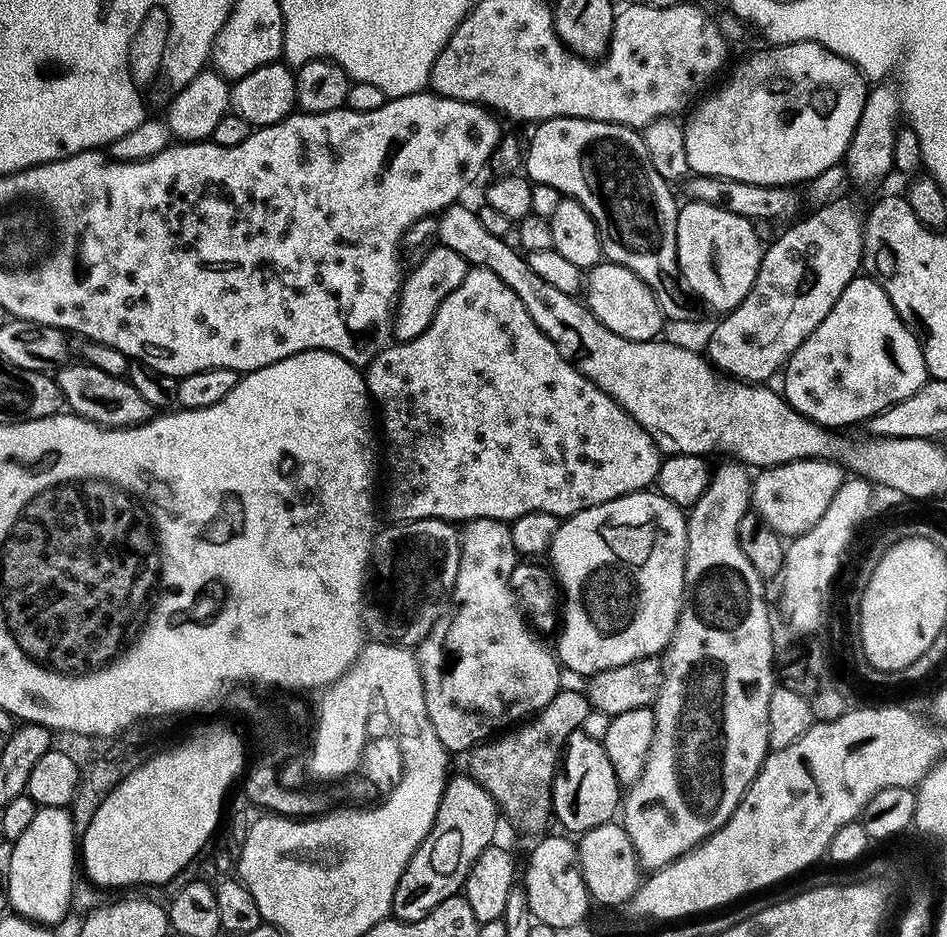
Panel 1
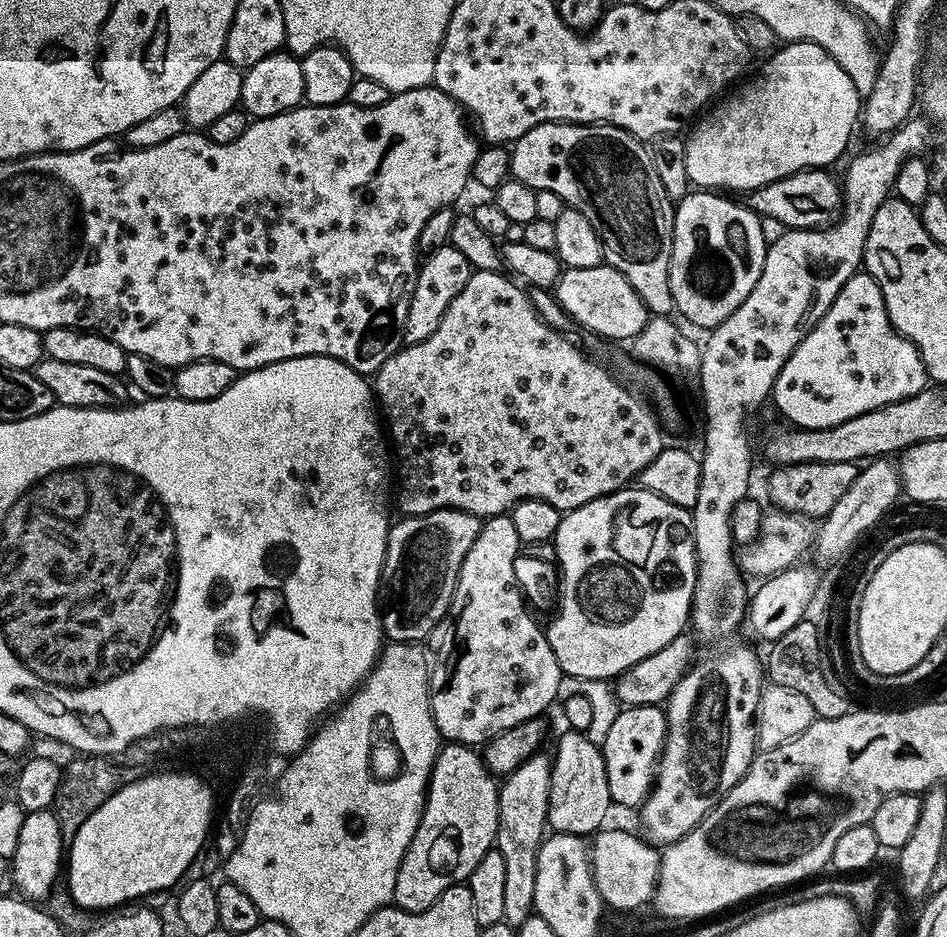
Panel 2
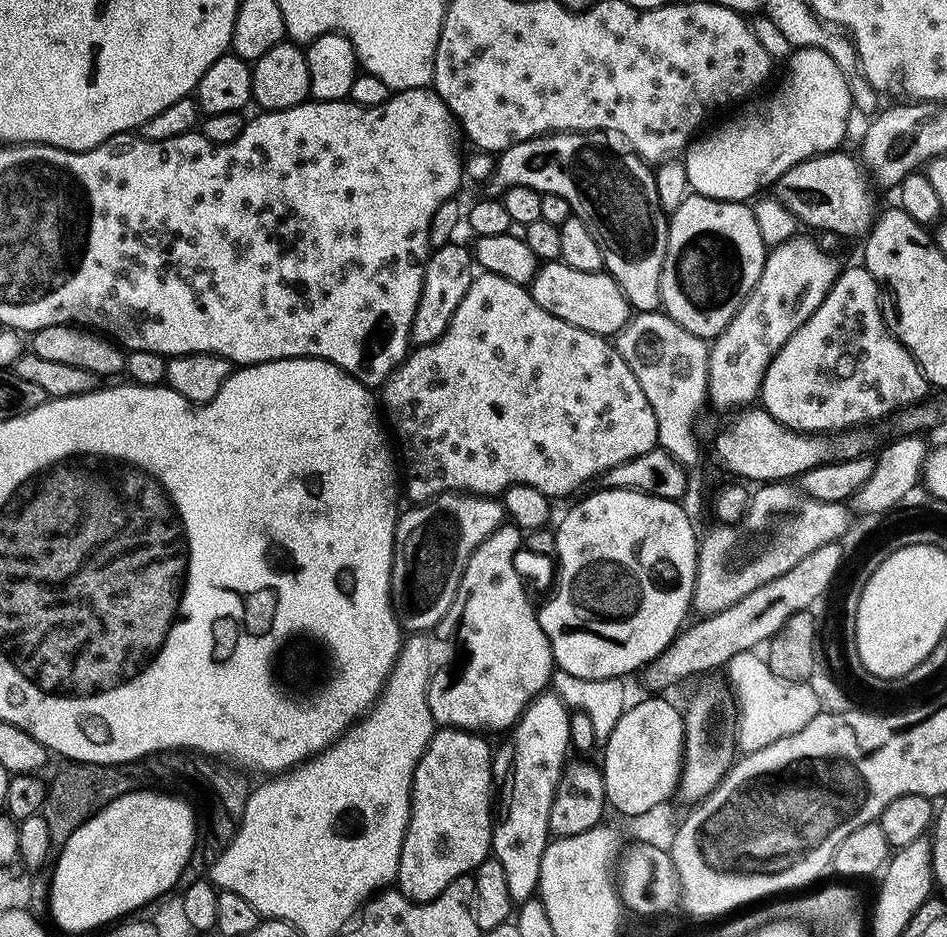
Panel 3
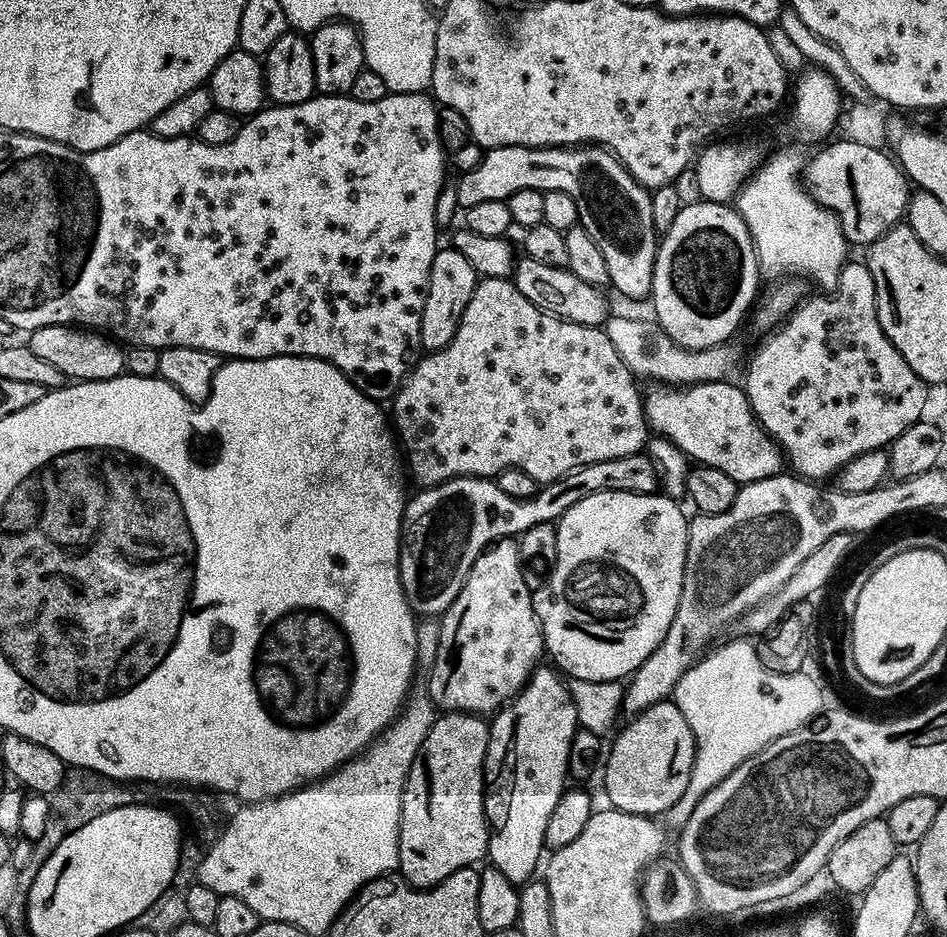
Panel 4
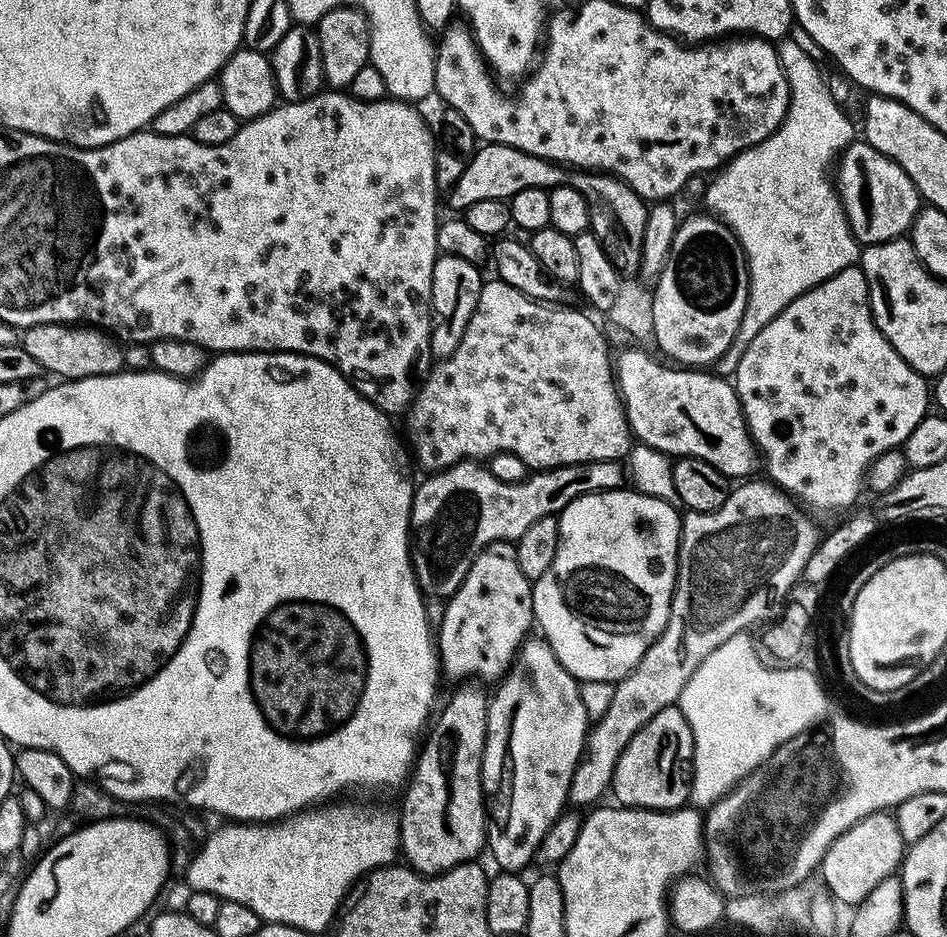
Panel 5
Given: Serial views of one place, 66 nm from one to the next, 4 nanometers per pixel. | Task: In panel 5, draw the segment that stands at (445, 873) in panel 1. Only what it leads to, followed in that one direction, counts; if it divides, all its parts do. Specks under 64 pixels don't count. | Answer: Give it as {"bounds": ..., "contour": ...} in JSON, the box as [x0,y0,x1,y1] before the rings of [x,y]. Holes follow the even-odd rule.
{"bounds":[398,680,488,875],"contour":[[[467,680],[459,683],[452,696],[447,702],[444,710],[435,717],[419,752],[414,762],[409,780],[405,787],[405,794],[402,800],[402,812],[398,814],[398,823],[400,826],[400,842],[401,842],[401,853],[403,859],[407,862],[409,867],[415,869],[416,872],[420,872],[424,875],[436,875],[444,872],[446,869],[452,869],[456,865],[469,863],[473,861],[476,856],[485,849],[487,843],[487,812],[484,809],[484,792],[481,786],[481,756],[484,753],[486,734],[488,733],[488,692],[482,688],[484,687],[479,681]]]}

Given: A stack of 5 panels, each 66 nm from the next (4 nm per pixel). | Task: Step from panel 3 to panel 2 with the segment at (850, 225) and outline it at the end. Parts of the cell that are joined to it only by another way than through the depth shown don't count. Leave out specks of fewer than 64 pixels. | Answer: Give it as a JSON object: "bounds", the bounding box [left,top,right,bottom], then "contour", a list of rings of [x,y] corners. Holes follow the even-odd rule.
{"bounds":[746,168,842,229],"contour":[[[806,168],[786,178],[778,178],[761,188],[747,193],[746,203],[757,216],[774,218],[785,229],[823,228],[831,225],[842,212],[842,184],[831,176],[831,171],[822,168]]]}

